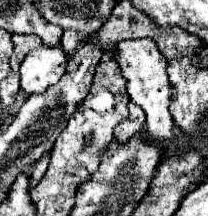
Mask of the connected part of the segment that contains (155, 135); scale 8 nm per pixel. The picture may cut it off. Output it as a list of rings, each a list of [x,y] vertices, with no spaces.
[[[151,38],[143,40],[123,40],[115,46],[113,50],[115,60],[119,62],[119,68],[123,72],[123,78],[127,80],[127,92],[129,98],[143,108],[147,114],[145,122],[145,132],[151,142],[169,142],[173,140],[173,118],[169,114],[169,104],[171,104],[171,84],[167,80],[167,60],[159,52],[157,42]]]

